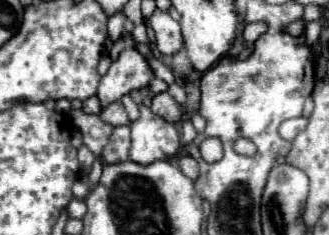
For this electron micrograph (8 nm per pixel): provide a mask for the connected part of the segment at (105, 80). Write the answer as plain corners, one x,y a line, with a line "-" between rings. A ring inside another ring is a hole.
127,46
119,54
119,58
111,64
109,72
101,78
101,84
97,88
101,106
105,108
121,100
125,94
133,90
147,88
153,78
155,74
153,74
149,58
141,54
135,46

